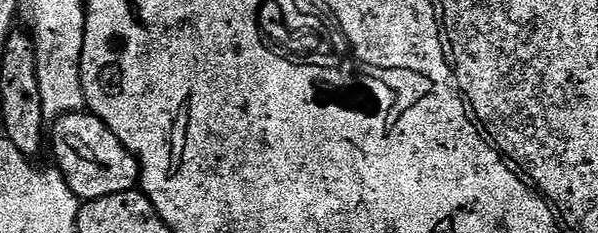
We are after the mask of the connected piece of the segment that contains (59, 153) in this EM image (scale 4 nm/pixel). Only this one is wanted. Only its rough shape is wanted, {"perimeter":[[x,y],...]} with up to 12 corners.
{"perimeter":[[88,110],[51,127],[56,170],[78,200],[127,193],[136,155]]}

